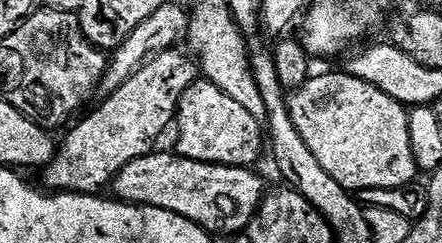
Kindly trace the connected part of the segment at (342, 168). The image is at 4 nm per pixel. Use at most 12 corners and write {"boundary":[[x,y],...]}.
{"boundary":[[348,71],[310,76],[289,114],[345,189],[419,177],[409,109]]}

